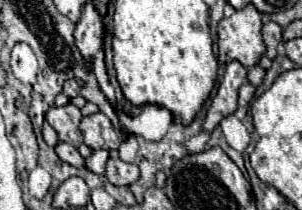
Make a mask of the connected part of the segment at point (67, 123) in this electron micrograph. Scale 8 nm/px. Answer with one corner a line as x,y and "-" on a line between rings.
68,102
66,106
60,106
60,108
52,106
46,112
46,120
58,132
62,142
68,142
72,146
80,146
84,142
84,134
80,130
82,112
72,102

